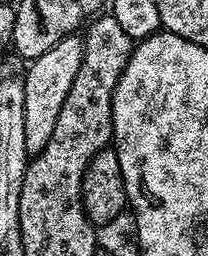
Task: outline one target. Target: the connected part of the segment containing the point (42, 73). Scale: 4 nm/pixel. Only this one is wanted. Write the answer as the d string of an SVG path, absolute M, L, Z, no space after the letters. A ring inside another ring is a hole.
M72 34L61 38L51 50L30 61L26 65L27 72L23 76L25 86L25 146L28 153L40 152L53 138L53 126L57 126L57 114L61 114L61 106L65 106L65 98L69 98L69 86L73 86L73 78L77 78L77 70L81 70L83 42L78 35Z

